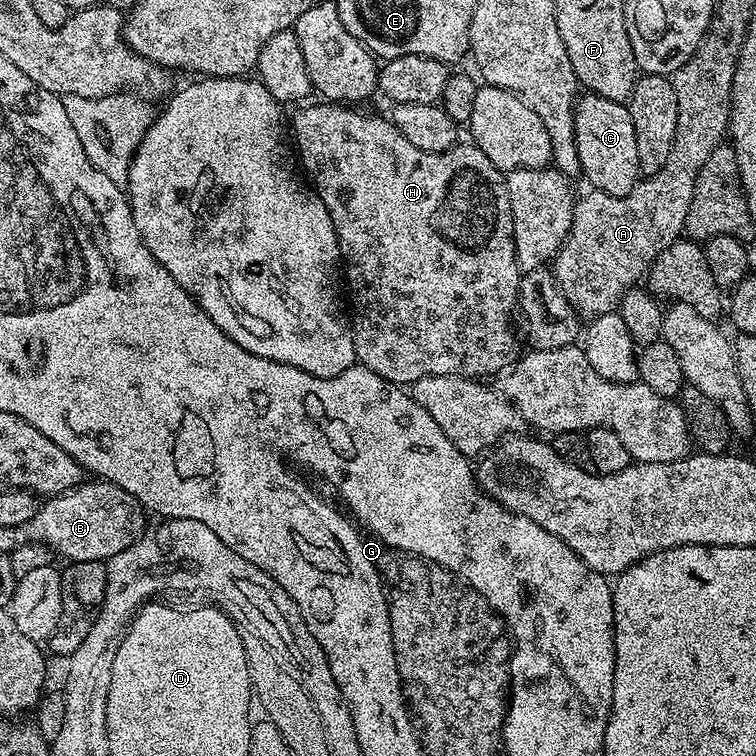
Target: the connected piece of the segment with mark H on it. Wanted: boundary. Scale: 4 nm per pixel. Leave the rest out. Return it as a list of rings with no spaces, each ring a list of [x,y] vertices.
[[[308,102],[297,107],[300,109],[292,116],[290,136],[294,141],[294,152],[298,157],[298,164],[303,175],[310,181],[316,195],[322,198],[326,210],[330,210],[330,222],[334,222],[334,230],[340,247],[342,276],[346,281],[346,296],[350,301],[352,341],[357,361],[363,367],[374,370],[374,374],[389,380],[391,384],[401,386],[411,386],[414,382],[418,382],[418,378],[438,374],[469,378],[488,378],[484,376],[492,375],[495,377],[511,368],[518,359],[516,336],[512,333],[512,316],[514,320],[520,298],[522,273],[514,250],[512,215],[505,173],[501,172],[498,166],[494,166],[494,162],[490,162],[490,158],[486,158],[486,154],[482,154],[482,150],[471,142],[465,142],[465,144],[457,142],[445,152],[423,152],[418,150],[418,146],[410,146],[410,142],[406,142],[406,138],[398,134],[391,119],[384,117],[383,120],[380,116],[359,112],[359,107],[345,106],[340,102],[312,103]]]

